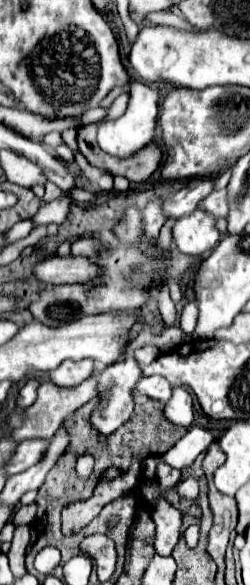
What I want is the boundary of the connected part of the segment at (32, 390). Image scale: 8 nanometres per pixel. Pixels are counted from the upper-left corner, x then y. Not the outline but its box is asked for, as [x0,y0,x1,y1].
[17,378,39,408]

